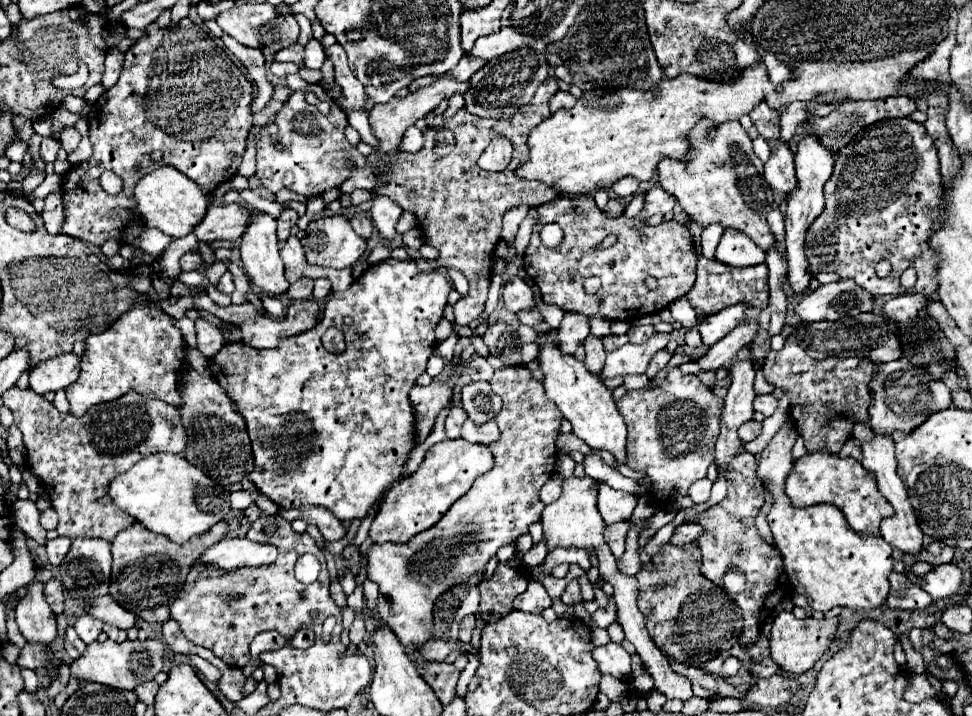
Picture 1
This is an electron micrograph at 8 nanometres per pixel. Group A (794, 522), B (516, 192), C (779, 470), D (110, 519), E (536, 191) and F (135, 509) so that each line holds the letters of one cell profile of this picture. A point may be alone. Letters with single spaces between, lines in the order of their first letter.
A C
B E
D
F

